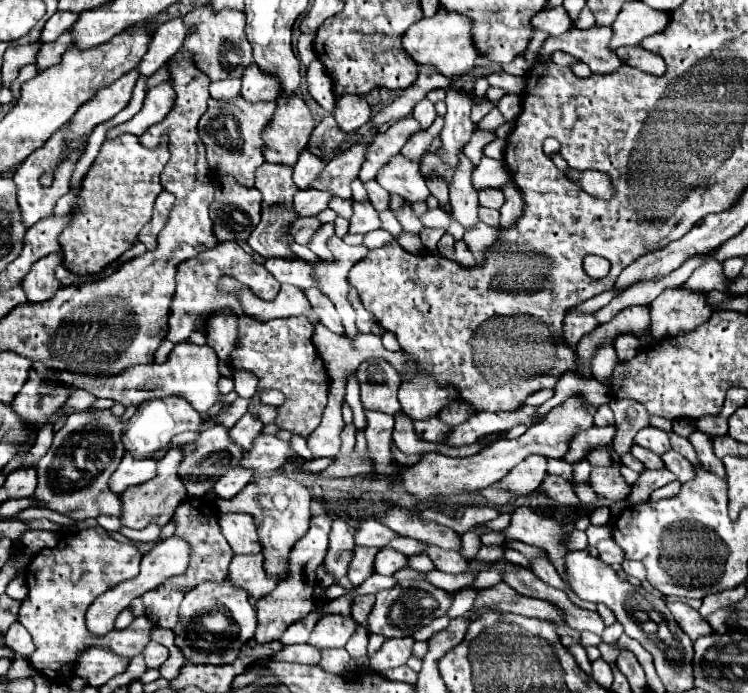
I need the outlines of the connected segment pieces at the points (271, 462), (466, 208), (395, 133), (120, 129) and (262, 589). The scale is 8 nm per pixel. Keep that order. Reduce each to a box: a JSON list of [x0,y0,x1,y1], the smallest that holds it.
[[242,434,290,474],[449,154,480,230],[360,116,420,182],[106,82,174,138],[230,554,278,606]]

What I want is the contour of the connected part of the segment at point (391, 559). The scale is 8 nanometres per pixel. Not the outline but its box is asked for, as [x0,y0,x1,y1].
[374,548,406,576]

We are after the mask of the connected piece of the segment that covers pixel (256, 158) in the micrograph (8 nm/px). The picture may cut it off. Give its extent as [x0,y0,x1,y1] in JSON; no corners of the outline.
[198,96,276,188]

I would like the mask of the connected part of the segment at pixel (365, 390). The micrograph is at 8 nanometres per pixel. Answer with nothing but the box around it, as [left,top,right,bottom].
[358,358,400,414]

